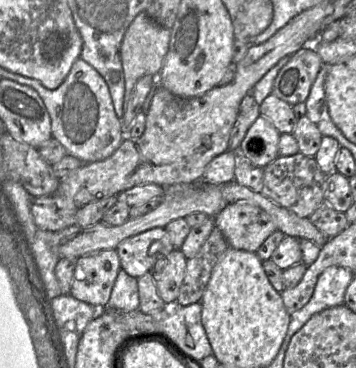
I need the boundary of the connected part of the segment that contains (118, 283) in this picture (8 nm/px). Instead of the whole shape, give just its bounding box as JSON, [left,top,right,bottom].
[106,270,139,312]

